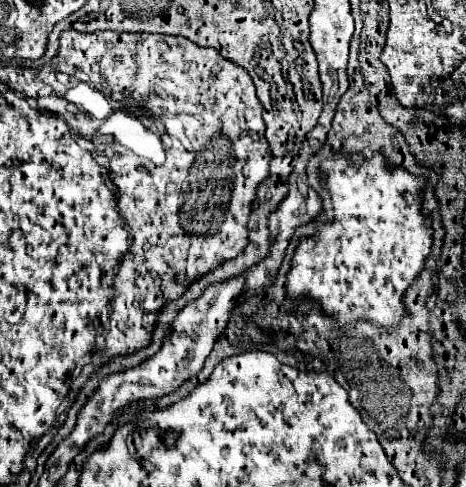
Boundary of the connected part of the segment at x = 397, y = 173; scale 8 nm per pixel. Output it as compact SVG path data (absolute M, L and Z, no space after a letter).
M335 153L323 167L327 169L323 185L331 191L335 221L319 227L317 235L299 243L291 271L287 273L287 295L317 301L325 315L337 319L337 329L359 319L371 321L379 329L389 327L407 315L403 293L421 273L423 261L431 253L431 217L421 213L421 187L425 179L411 175L403 167L387 167L381 153L375 153L369 161L365 161L361 153L353 153L351 157Z

